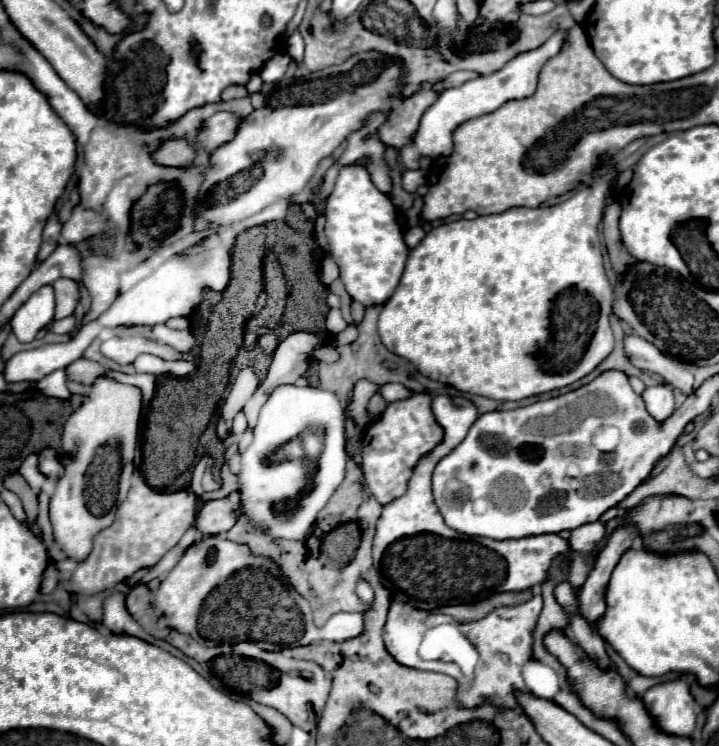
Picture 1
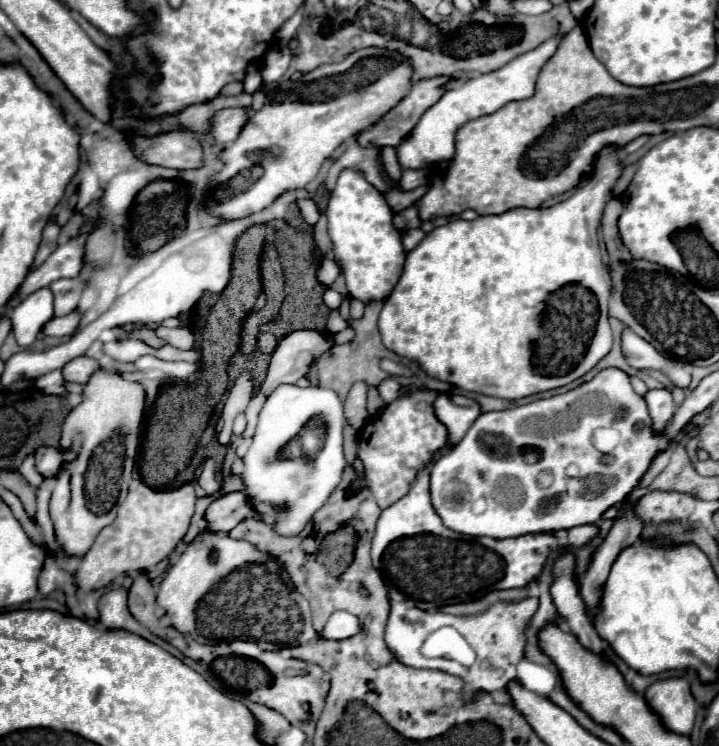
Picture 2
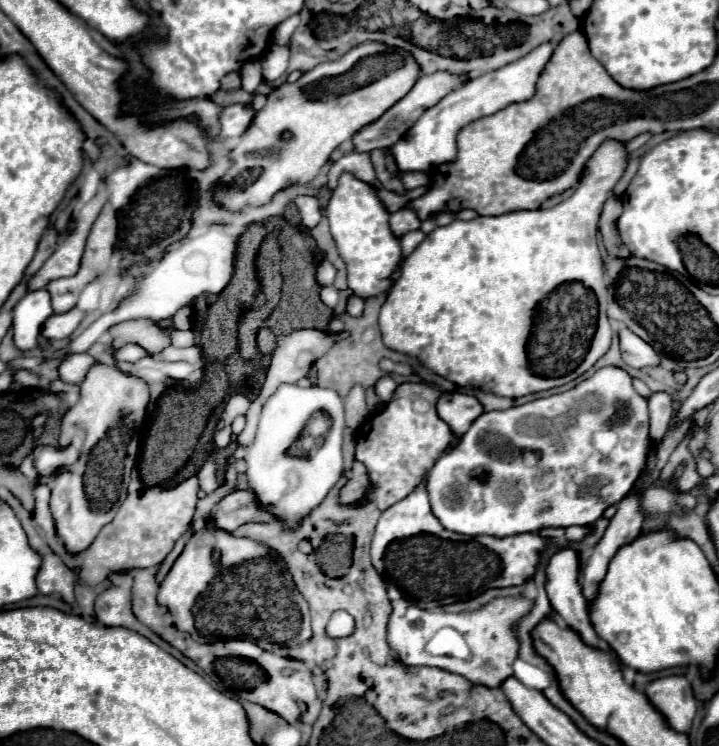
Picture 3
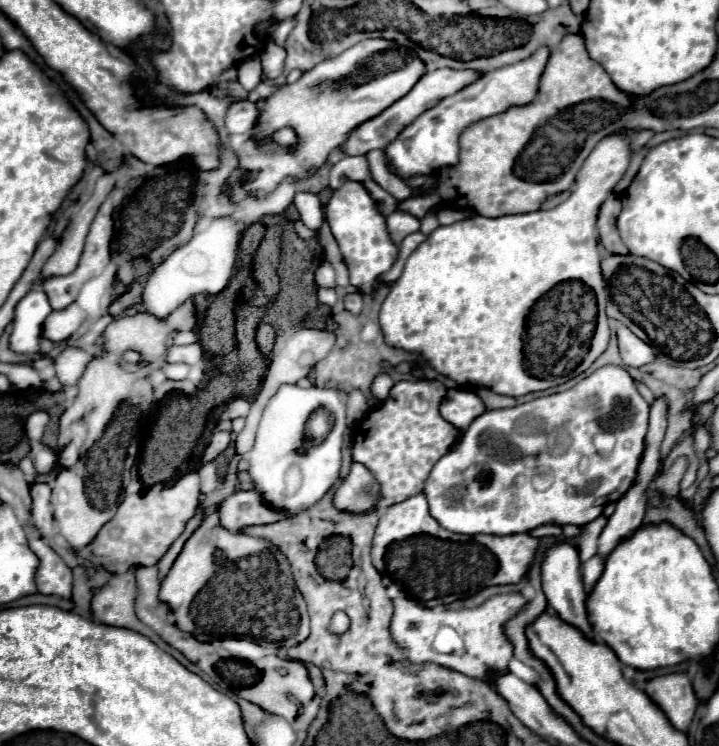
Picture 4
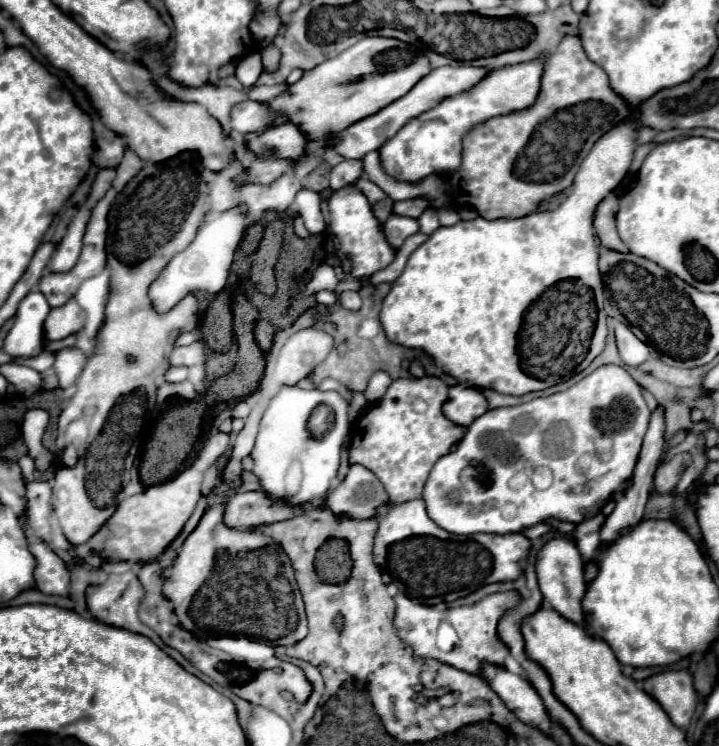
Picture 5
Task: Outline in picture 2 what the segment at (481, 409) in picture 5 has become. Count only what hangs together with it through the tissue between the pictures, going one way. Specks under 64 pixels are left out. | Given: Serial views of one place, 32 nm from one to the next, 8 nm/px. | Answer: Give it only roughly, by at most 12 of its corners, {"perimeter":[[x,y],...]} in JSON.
{"perimeter":[[440,393],[433,407],[448,428],[446,454],[464,438],[480,416],[480,406],[468,396]]}

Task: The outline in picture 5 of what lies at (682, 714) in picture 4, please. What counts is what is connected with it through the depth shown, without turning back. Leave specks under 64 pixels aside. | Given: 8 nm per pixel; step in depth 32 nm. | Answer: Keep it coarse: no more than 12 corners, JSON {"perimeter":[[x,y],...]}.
{"perimeter":[[686,670],[650,676],[642,688],[674,726],[688,728],[698,696]]}

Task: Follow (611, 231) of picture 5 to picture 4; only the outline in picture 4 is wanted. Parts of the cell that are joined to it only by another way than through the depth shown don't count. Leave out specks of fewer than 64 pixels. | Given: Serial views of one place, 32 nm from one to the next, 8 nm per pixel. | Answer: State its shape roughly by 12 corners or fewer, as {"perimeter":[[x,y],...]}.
{"perimeter":[[610,194],[598,214],[598,232],[610,254],[628,254],[616,230],[622,212]]}

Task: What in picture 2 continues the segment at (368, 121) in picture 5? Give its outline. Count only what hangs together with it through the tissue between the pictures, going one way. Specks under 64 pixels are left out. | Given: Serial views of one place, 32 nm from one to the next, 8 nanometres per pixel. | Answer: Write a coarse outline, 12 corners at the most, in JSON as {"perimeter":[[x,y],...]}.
{"perimeter":[[450,78],[420,80],[378,124],[362,146],[400,146],[448,90]]}

